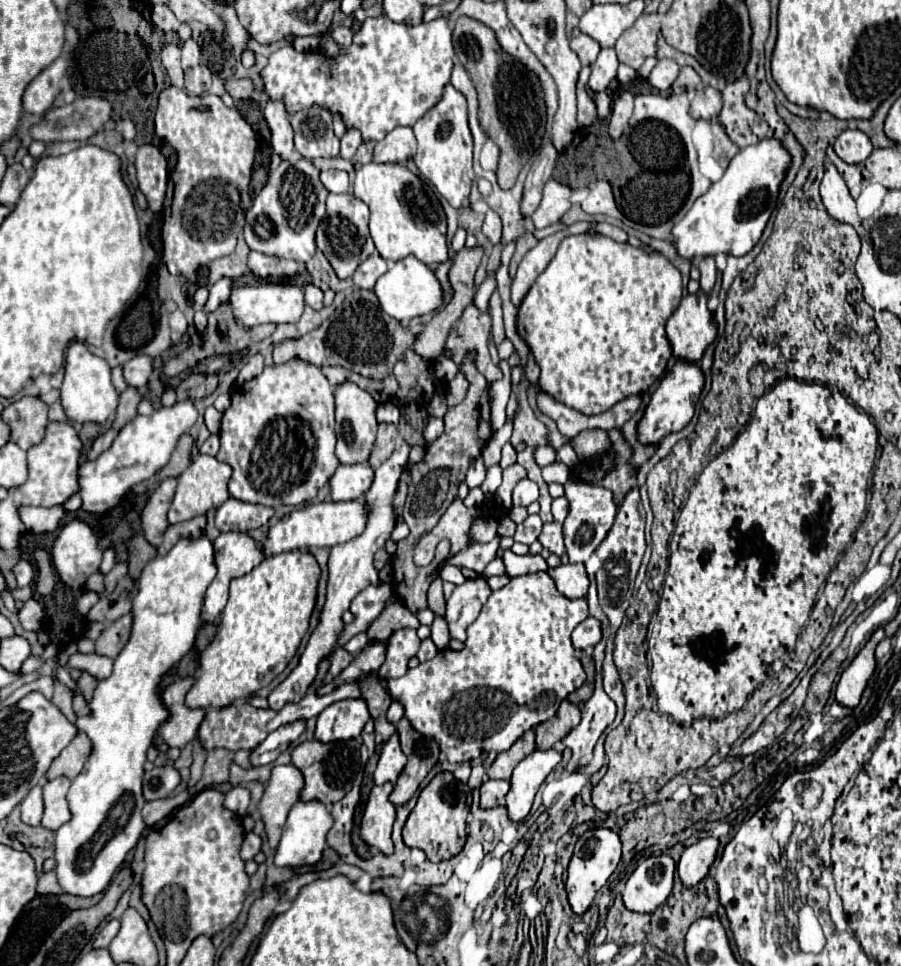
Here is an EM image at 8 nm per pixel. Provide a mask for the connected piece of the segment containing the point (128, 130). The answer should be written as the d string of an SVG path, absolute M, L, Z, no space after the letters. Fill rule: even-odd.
M121 118L121 120L117 122L117 130L123 134L125 142L131 142L131 140L135 138L135 124L133 124L131 118Z

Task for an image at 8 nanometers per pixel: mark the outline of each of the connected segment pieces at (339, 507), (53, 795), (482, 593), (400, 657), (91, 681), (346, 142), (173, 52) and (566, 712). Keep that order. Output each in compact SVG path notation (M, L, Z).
M321 502L321 504L309 504L301 510L295 510L281 518L275 526L271 526L265 534L265 542L261 544L261 550L265 556L273 556L279 552L289 550L305 550L305 548L323 548L323 546L335 546L341 542L347 542L355 536L359 536L365 528L365 506L363 502Z
M59 776L55 780L49 780L45 786L43 786L43 802L45 802L45 814L43 814L43 820L41 824L49 830L57 830L59 826L63 826L69 818L71 818L71 812L69 812L69 806L67 806L67 800L65 800L65 794L71 786L71 780L65 778L65 776Z
M485 578L465 580L461 586L453 590L451 598L447 600L447 614L445 614L451 638L465 642L467 628L477 620L489 594L491 588Z
M401 628L395 630L387 642L387 652L385 652L385 662L379 668L381 678L399 678L407 672L407 662L413 658L419 650L419 636L415 628Z
M81 672L81 676L77 678L75 692L81 694L85 700L91 700L93 698L93 692L95 692L95 686L97 686L95 676L91 676L89 672Z
M353 128L353 130L347 130L345 136L341 138L341 152L339 152L339 158L343 158L343 156L353 156L353 154L357 152L359 144L361 144L359 130L355 130L355 128Z
M165 44L161 50L163 66L169 74L169 80L173 86L183 90L183 70L181 70L181 50L175 44Z
M563 700L555 718L551 718L535 728L537 750L553 748L553 744L563 740L579 724L579 720L581 720L579 708L575 704L571 704L569 700Z

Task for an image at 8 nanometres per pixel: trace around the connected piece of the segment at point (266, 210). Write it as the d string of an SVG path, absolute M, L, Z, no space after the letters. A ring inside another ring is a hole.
M283 160L279 168L269 174L265 188L255 196L253 206L245 214L247 246L263 254L273 254L279 258L295 260L297 264L307 264L317 250L315 230L325 214L327 194L327 188L319 182L319 170L311 160Z

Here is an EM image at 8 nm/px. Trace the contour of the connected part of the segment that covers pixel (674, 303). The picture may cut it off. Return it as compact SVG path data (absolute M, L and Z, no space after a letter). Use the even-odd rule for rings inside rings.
M585 232L585 234L577 234L577 236L565 236L559 244L555 258L549 262L545 272L535 280L535 284L527 292L523 304L519 306L519 314L517 314L517 328L523 328L523 338L525 338L527 346L531 348L531 354L535 356L537 364L541 366L541 378L539 378L541 390L551 394L555 400L567 404L569 408L579 410L585 416L607 412L617 402L621 402L621 400L625 400L637 392L645 392L665 372L667 362L671 358L671 344L669 344L667 334L665 334L665 322L669 320L673 310L679 306L681 296L683 296L681 274L663 254L649 256L641 248L633 248L631 244L619 244L619 242L615 242L603 234Z

